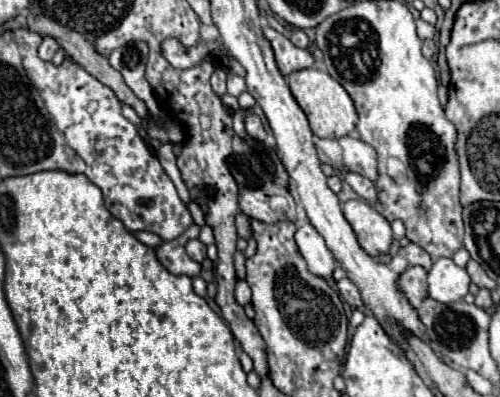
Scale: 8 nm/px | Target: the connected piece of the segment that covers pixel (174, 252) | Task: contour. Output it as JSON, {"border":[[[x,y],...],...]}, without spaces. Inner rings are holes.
{"border":[[[194,223],[188,227],[188,231],[172,241],[166,241],[162,247],[156,249],[156,255],[160,259],[160,263],[174,275],[188,275],[188,277],[198,277],[200,275],[200,263],[196,263],[194,259],[190,259],[184,251],[184,243],[192,237],[198,237],[200,227]]]}

